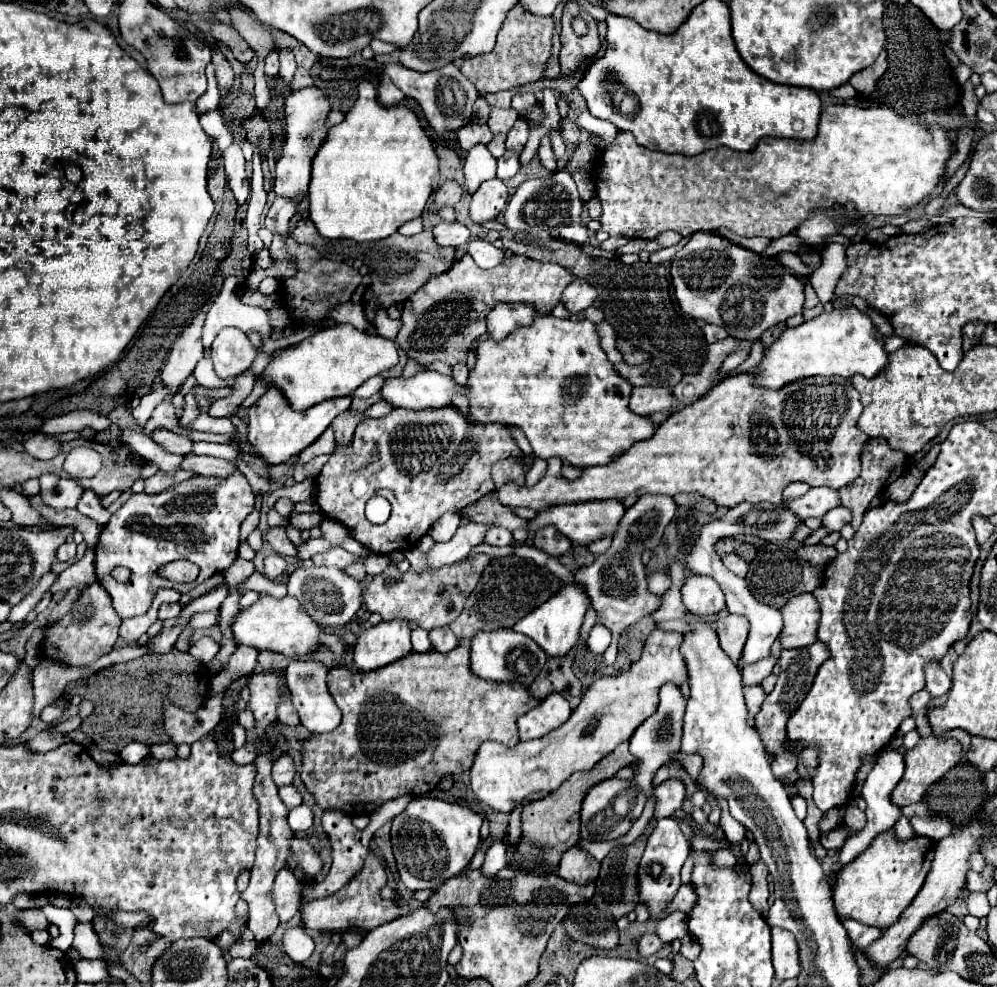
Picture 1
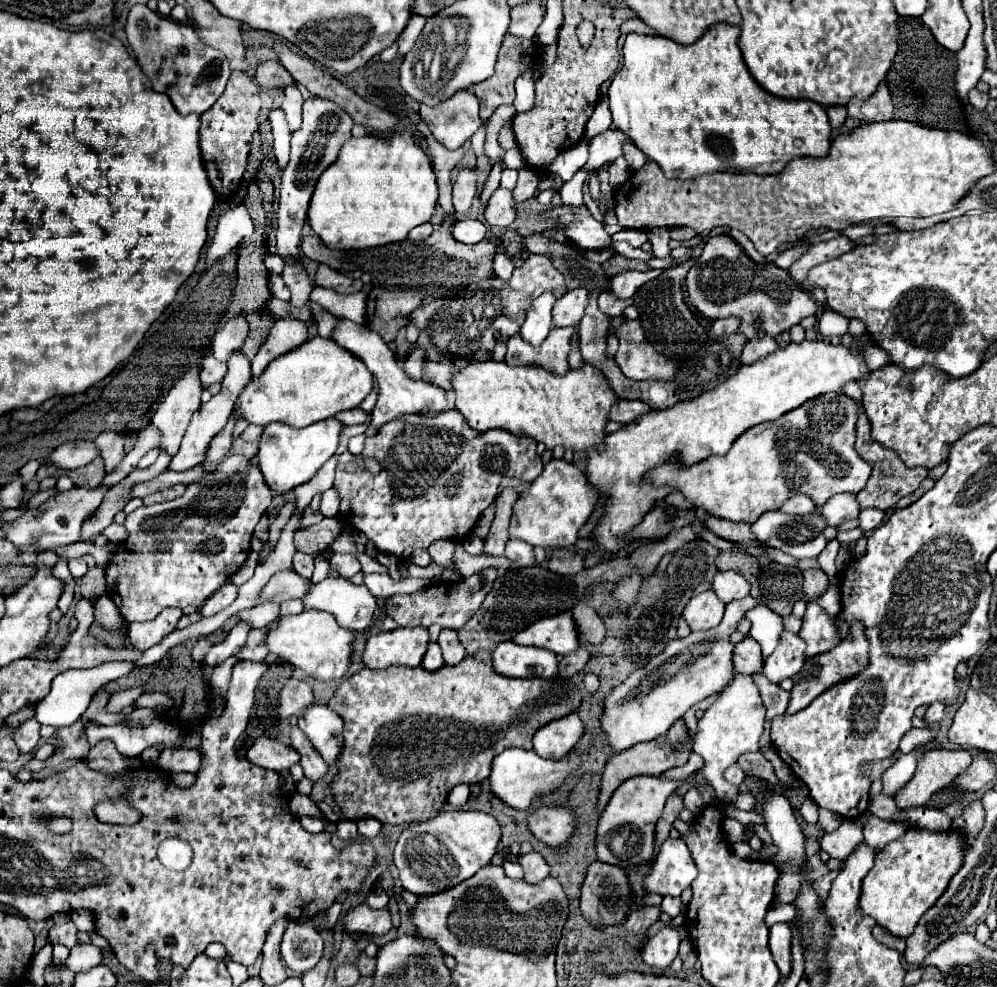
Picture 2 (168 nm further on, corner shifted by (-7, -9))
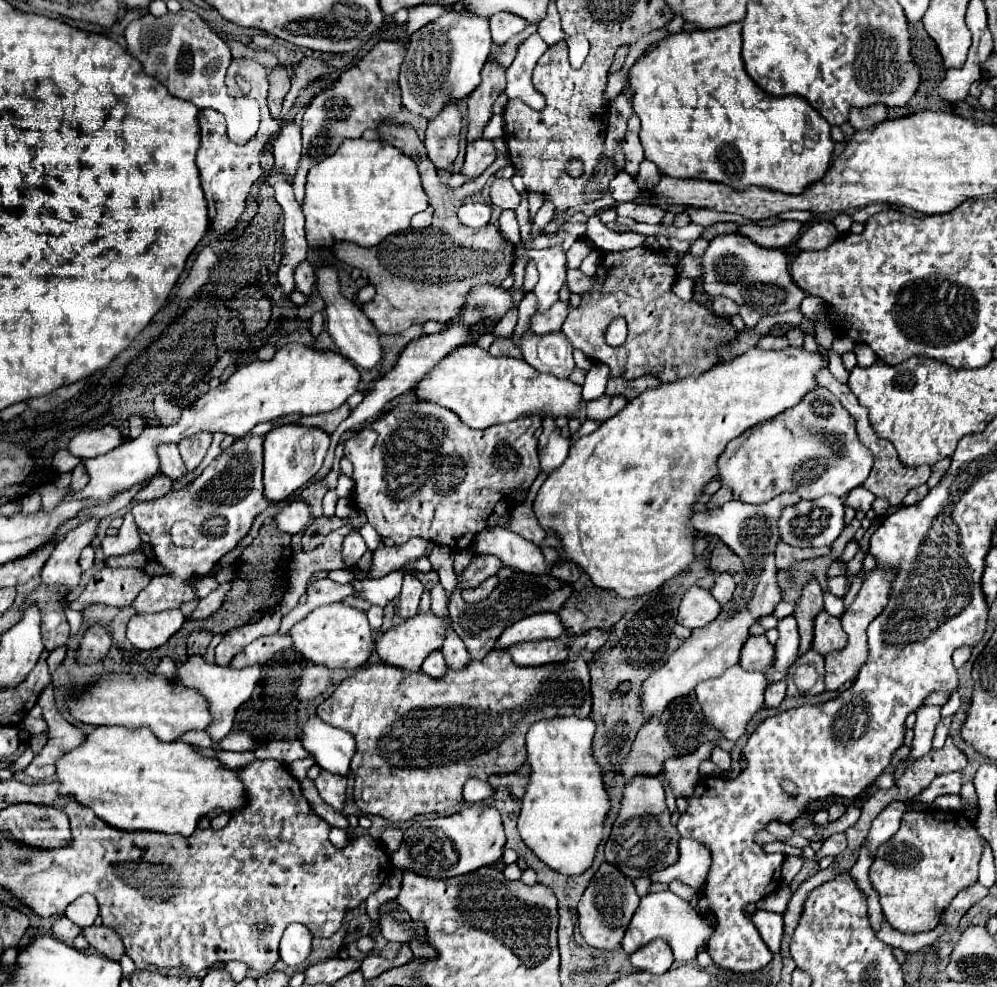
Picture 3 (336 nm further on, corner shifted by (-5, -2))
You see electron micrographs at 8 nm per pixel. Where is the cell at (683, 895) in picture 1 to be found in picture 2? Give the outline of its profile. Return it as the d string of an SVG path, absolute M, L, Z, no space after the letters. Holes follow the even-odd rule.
M667 896L667 898L663 898L661 910L669 916L679 916L679 914L683 914L683 902L681 902L681 898L669 898Z

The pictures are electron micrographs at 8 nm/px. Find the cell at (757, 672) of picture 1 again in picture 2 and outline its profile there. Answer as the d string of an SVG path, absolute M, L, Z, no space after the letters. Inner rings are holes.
M783 632L775 652L763 662L763 674L769 682L781 684L785 678L795 676L805 660L805 644L797 634Z

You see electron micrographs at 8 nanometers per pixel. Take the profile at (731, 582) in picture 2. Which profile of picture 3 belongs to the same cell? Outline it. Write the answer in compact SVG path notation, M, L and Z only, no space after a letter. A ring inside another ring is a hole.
M719 573L717 575L717 581L715 581L715 587L711 589L713 597L719 601L719 605L723 607L725 603L731 601L731 595L733 595L733 589L735 589L735 581L729 573Z

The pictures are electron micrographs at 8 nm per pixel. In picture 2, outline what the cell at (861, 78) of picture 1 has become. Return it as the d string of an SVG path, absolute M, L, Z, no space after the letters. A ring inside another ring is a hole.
M883 80L879 88L865 100L851 100L847 104L847 112L853 118L859 118L863 122L873 122L873 120L891 120L893 118L893 104L891 96L887 90L887 82Z

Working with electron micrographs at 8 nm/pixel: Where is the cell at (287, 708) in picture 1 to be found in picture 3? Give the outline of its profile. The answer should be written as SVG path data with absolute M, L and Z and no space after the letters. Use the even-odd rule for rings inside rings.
M325 769L321 771L321 775L315 779L315 785L319 789L319 795L323 797L325 803L329 803L335 811L343 811L345 805L345 791L347 791L347 779L345 777L333 777L329 773L325 773Z

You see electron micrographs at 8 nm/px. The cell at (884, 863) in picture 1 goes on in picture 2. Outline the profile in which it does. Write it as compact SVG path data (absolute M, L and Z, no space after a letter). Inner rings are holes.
M909 828L899 840L889 842L877 856L875 866L863 878L859 910L871 916L881 928L887 928L897 938L907 938L919 918L945 892L951 876L959 870L963 858L963 834L929 832L925 828Z

